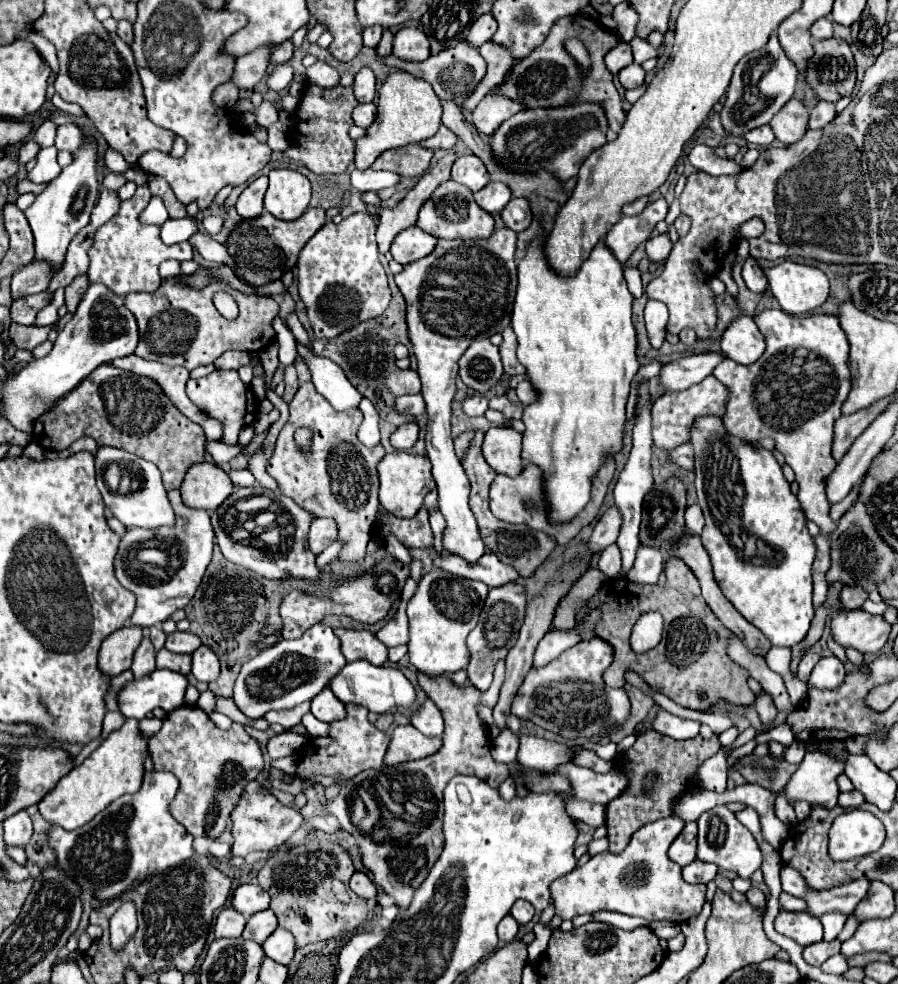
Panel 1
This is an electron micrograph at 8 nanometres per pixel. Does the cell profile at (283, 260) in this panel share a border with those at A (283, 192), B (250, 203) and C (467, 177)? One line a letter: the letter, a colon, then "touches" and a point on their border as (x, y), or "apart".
A: touches (284, 219)
B: touches (254, 217)
C: apart

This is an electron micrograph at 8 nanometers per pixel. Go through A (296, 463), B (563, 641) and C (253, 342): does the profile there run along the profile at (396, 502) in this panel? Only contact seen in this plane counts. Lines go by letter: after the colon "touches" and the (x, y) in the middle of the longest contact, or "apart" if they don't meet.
A: touches (379, 480)
B: apart
C: apart

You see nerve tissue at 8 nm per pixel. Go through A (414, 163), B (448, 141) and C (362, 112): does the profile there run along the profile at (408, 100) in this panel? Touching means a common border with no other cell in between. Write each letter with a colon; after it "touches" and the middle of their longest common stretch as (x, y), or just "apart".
A: touches (391, 148)
B: touches (431, 136)
C: touches (375, 116)

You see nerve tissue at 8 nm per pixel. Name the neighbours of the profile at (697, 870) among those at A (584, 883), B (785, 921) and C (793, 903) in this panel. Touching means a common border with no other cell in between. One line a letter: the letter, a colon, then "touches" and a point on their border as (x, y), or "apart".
A: touches (688, 881)
B: apart
C: apart

